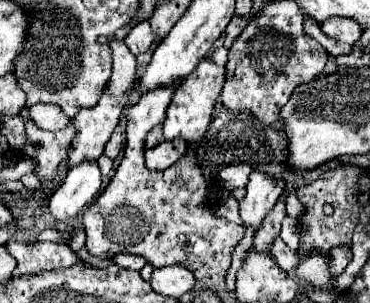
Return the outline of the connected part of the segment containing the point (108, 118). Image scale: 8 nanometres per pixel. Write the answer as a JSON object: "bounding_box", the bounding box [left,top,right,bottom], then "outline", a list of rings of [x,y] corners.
{"bounding_box":[66,91,130,171],"outline":[[[108,91],[102,93],[100,101],[92,109],[82,109],[74,117],[76,137],[70,145],[70,157],[66,163],[66,171],[70,171],[74,165],[80,165],[82,161],[96,161],[118,125],[118,117],[122,107],[130,101],[130,97],[116,99]]]}

